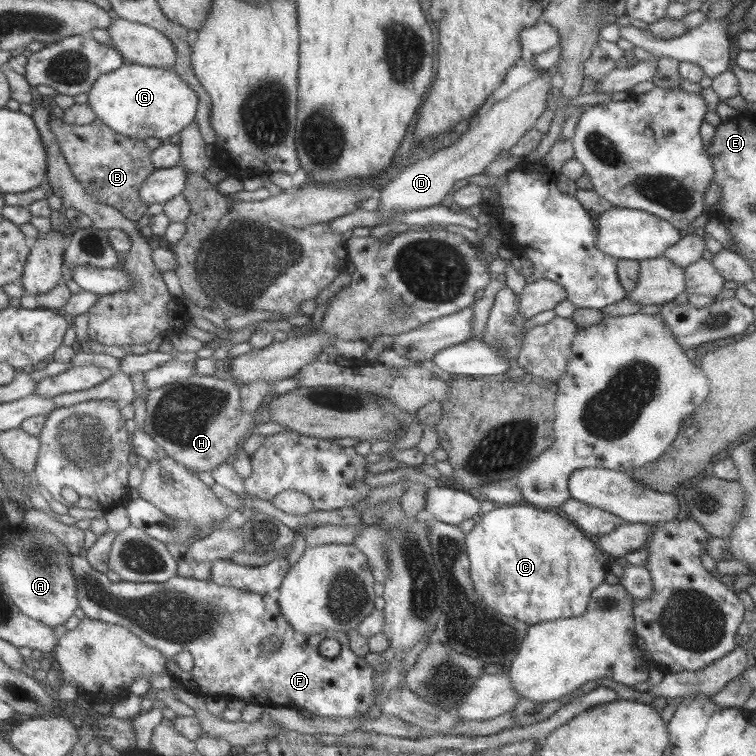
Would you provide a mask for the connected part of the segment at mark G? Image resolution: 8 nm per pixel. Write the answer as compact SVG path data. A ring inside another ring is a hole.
M127 62L120 69L112 73L101 75L93 88L87 93L88 103L96 116L108 124L119 134L147 140L158 138L165 141L169 136L175 136L188 127L196 118L199 106L199 95L181 78L175 68L157 68L156 66L143 66Z

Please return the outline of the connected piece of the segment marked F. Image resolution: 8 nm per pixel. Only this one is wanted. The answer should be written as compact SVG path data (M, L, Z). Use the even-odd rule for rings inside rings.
M74 554L70 558L71 570L73 570L73 576L76 578L77 594L80 602L80 608L85 612L85 616L92 618L93 620L102 620L109 624L117 624L119 626L125 626L129 630L132 630L139 638L142 638L149 646L157 648L165 656L170 658L168 662L168 672L174 677L177 683L182 684L191 692L197 695L232 695L237 698L251 704L257 704L259 706L281 706L290 707L293 709L305 709L315 716L325 716L327 718L349 718L361 716L361 714L371 713L373 708L373 700L375 700L375 688L372 686L372 667L361 656L356 656L349 650L349 643L347 640L346 632L340 630L329 630L321 634L315 634L313 637L309 637L307 634L303 634L293 628L293 625L283 616L281 612L280 604L278 603L276 594L255 594L250 590L239 590L232 586L219 586L212 580L196 580L196 578L187 578L186 576L175 575L167 582L127 582L126 580L120 580L119 582L111 582L107 578L107 574L97 570L89 561L87 556L81 556L81 554ZM267 637L277 637L283 640L281 648L277 650L264 650L264 642L262 640ZM327 638L335 638L340 644L340 653L333 658L327 658L319 652L319 646L323 640ZM187 650L194 659L194 667L190 671L183 671L181 666L174 662L173 656L177 652L183 652Z

